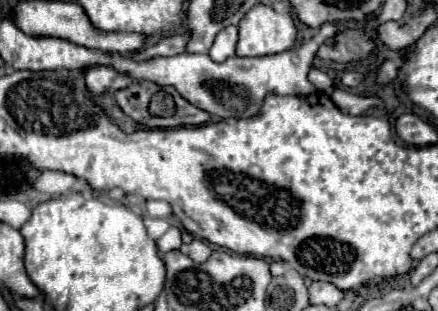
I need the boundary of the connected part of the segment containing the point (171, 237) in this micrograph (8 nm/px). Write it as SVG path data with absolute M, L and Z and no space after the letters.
M171 227L163 237L157 239L157 249L161 253L167 253L167 251L175 251L181 247L181 233L177 227Z

